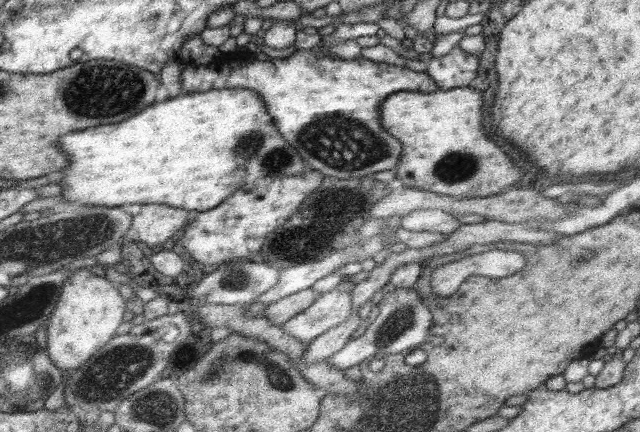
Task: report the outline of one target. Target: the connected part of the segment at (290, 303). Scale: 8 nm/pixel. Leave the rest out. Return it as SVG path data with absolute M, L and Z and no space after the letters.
M311 287L304 288L267 305L261 315L273 326L280 326L313 304L316 296L317 292L313 291Z

